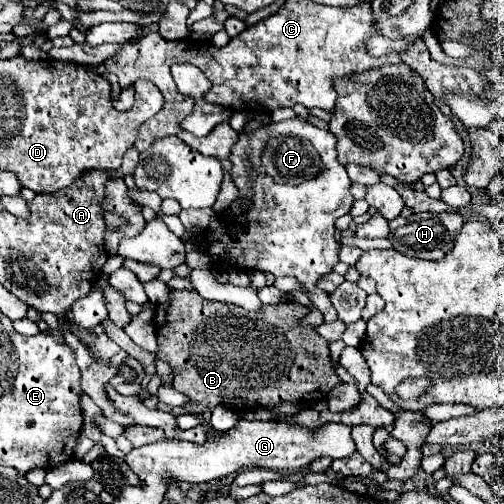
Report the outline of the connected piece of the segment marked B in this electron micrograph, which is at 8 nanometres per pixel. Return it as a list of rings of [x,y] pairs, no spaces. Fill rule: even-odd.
[[[173,290],[163,306],[155,306],[155,326],[159,342],[157,358],[165,360],[171,366],[175,390],[189,398],[183,410],[187,414],[201,414],[205,408],[225,404],[241,412],[255,406],[267,408],[283,400],[297,404],[325,400],[329,392],[337,384],[341,384],[341,378],[335,376],[331,368],[329,342],[317,334],[315,326],[301,324],[307,314],[309,308],[293,300],[283,300],[273,306],[265,304],[259,312],[249,312],[235,304],[205,300],[195,290]],[[307,352],[313,352],[315,358],[311,358]]]

